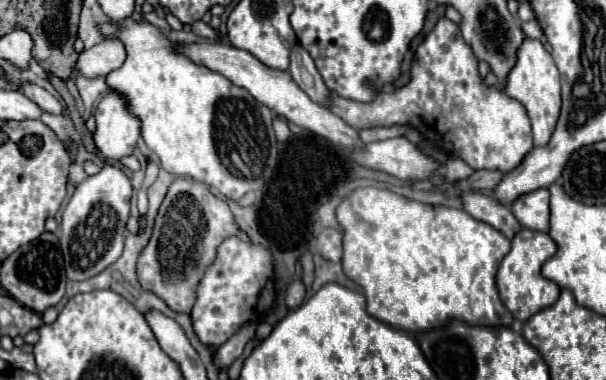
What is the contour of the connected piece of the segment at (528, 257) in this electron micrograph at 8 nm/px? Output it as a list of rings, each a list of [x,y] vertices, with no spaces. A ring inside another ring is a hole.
[[[521,229],[513,241],[511,241],[511,251],[503,257],[499,271],[497,271],[497,289],[499,289],[499,297],[503,301],[503,305],[511,311],[511,315],[515,319],[519,319],[521,323],[525,323],[533,313],[539,313],[541,309],[553,305],[559,297],[559,287],[541,277],[541,265],[553,257],[557,251],[555,241],[547,235],[547,233],[537,233],[533,229]]]

